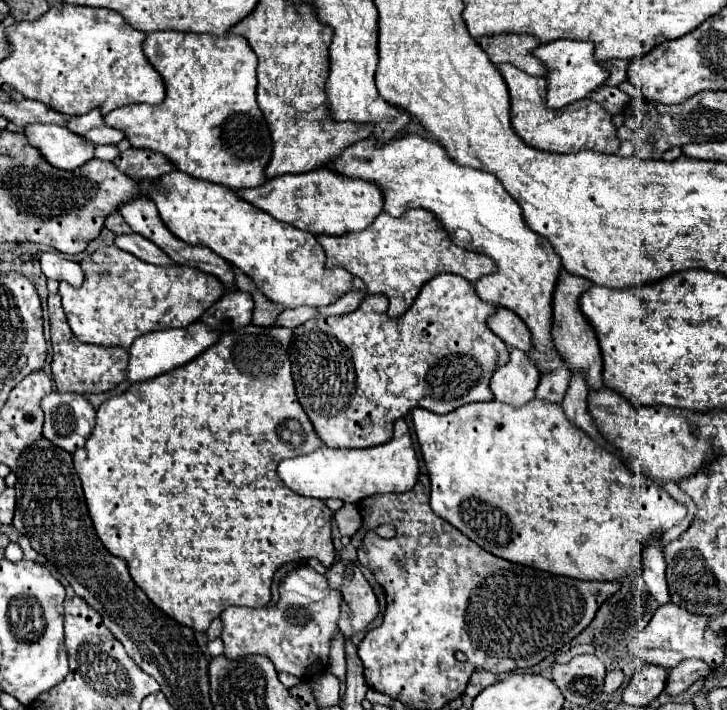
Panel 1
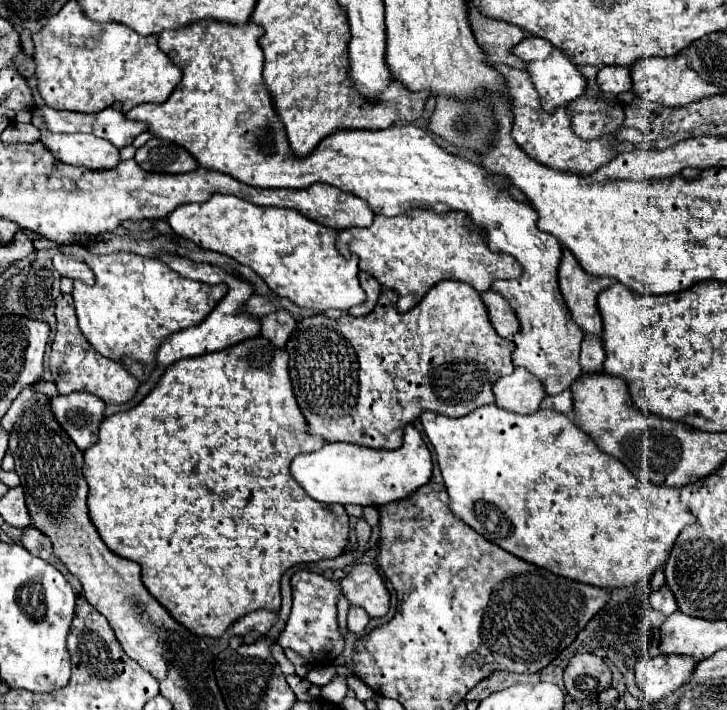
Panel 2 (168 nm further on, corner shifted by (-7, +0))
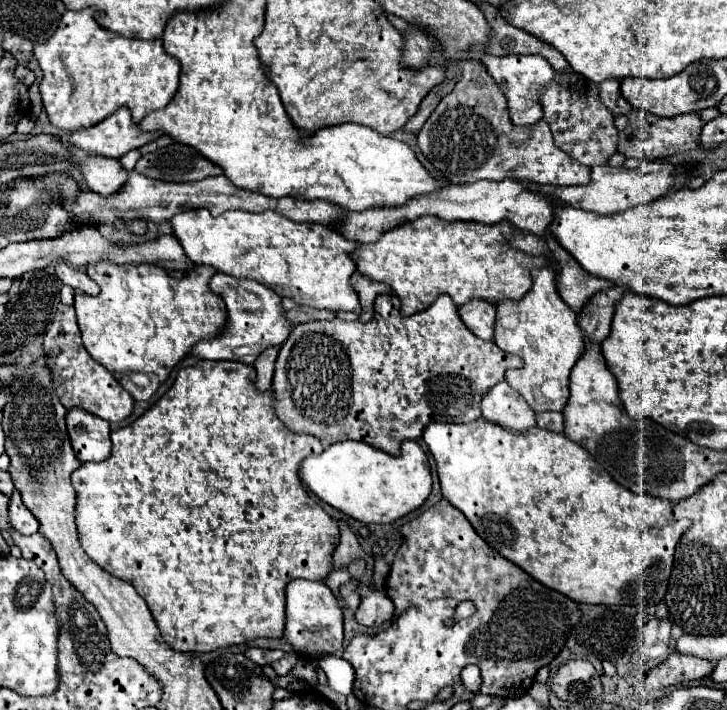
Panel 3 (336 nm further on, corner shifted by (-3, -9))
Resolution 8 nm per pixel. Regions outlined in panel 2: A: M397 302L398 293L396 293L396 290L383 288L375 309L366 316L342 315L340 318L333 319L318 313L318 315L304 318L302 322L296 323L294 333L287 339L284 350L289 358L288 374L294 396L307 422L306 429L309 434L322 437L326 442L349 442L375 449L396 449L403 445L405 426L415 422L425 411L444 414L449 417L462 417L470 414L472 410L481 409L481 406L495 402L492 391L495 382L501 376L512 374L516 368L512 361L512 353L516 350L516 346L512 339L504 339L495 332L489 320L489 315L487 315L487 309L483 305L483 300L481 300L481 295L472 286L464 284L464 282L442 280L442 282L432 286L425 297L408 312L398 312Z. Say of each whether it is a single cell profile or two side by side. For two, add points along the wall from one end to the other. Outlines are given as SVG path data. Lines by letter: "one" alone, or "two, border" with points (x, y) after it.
A: one

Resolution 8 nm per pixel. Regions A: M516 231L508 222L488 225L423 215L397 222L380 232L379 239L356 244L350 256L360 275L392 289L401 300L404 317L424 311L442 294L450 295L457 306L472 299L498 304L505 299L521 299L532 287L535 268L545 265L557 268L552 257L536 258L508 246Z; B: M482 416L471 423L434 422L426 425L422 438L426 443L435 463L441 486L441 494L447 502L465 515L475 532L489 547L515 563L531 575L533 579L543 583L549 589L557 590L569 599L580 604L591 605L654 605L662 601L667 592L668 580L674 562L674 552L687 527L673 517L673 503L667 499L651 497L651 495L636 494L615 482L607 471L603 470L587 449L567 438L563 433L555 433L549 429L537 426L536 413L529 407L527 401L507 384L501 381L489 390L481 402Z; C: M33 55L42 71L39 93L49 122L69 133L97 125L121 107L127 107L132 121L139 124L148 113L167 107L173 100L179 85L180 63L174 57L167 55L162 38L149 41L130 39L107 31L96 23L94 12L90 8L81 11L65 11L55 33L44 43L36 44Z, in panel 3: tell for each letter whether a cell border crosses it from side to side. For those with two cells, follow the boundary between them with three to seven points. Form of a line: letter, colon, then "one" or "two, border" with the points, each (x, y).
A: one
B: two, border (482, 416), (510, 430), (521, 431), (536, 426)
C: one

